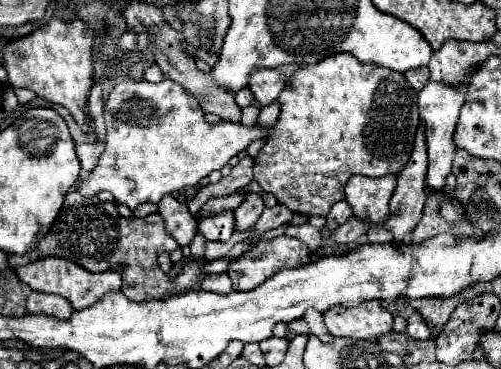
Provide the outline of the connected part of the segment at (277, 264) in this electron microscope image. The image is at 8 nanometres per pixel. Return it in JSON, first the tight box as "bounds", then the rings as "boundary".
{"bounds":[227,235,311,291],"boundary":[[[279,235],[279,237],[269,239],[269,241],[259,241],[245,255],[241,255],[235,261],[231,261],[227,273],[231,275],[231,281],[233,281],[235,289],[239,289],[239,291],[251,291],[253,287],[259,287],[265,279],[269,279],[269,275],[275,275],[277,271],[281,271],[285,267],[305,265],[309,261],[311,261],[311,251],[299,239],[293,239],[289,235]]]}

